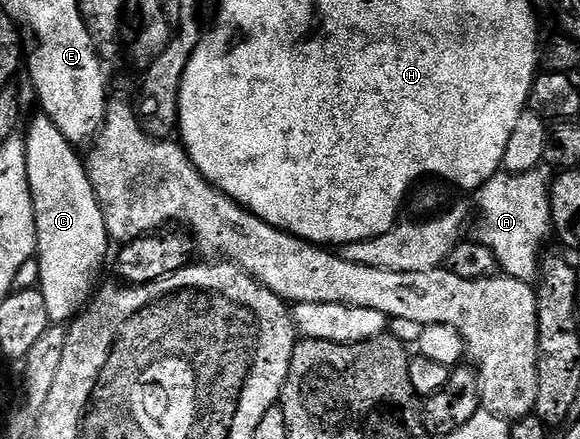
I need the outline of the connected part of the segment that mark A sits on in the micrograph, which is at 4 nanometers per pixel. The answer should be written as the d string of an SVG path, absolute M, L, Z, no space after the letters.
M498 172L477 190L478 221L475 240L488 247L505 276L533 282L540 271L542 245L552 233L549 186L540 173Z

